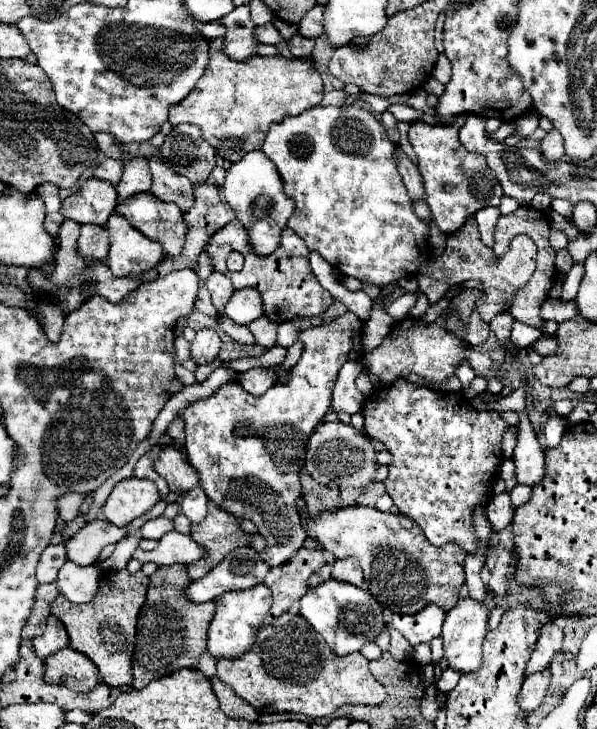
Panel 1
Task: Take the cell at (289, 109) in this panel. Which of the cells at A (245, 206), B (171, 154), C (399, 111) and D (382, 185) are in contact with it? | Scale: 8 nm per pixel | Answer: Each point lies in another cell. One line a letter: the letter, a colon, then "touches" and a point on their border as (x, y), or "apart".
A: touches (245, 154)
B: touches (201, 133)
C: apart
D: touches (295, 115)

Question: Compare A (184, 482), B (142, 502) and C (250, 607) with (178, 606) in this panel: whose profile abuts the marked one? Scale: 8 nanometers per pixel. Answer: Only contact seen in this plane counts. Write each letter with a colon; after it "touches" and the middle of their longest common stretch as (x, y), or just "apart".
A: apart
B: apart
C: touches (209, 626)

